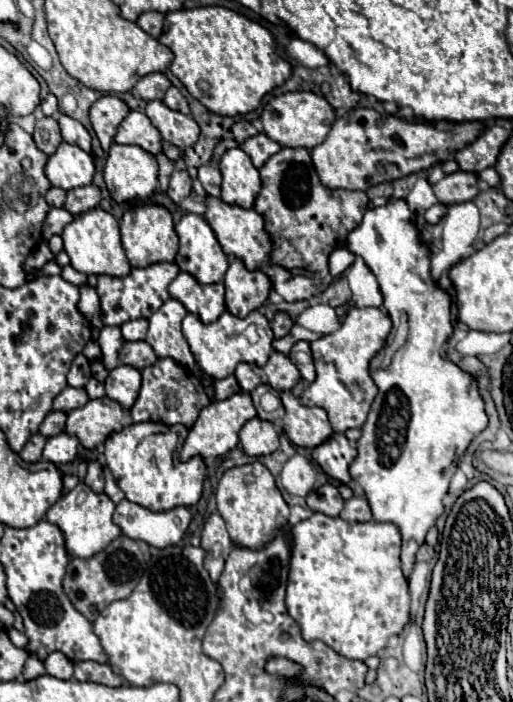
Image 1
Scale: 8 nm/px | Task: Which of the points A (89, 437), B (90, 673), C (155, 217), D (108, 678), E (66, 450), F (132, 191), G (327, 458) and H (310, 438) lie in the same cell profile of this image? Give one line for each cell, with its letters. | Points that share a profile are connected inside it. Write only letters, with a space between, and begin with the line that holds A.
A
B D
C
E
F
G
H

